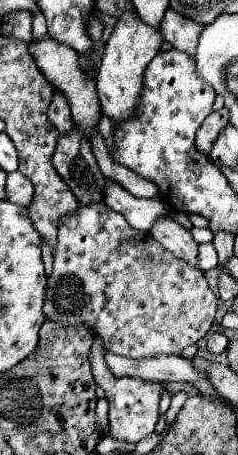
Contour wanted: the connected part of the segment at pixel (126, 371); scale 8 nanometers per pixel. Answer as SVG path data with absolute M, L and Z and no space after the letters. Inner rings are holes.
M113 353L105 355L107 367L115 377L139 377L145 381L189 381L205 395L217 395L203 377L191 369L191 361L183 357L145 357L145 359L125 359Z

